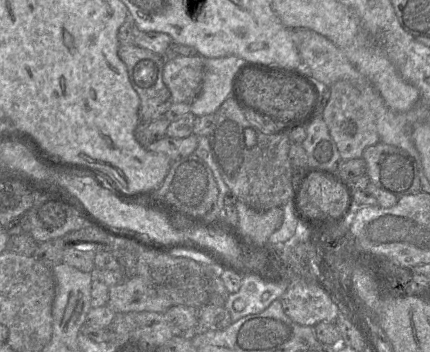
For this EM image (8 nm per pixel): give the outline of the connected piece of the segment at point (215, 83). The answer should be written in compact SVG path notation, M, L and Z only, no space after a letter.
M234 55L205 59L201 90L190 104L191 113L195 116L214 114L230 97L232 81L245 63Z

